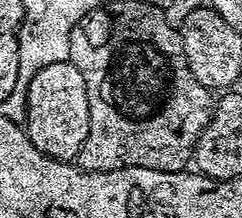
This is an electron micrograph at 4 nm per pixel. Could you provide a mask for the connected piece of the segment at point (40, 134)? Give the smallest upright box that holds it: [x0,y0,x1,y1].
[23,61,89,162]

